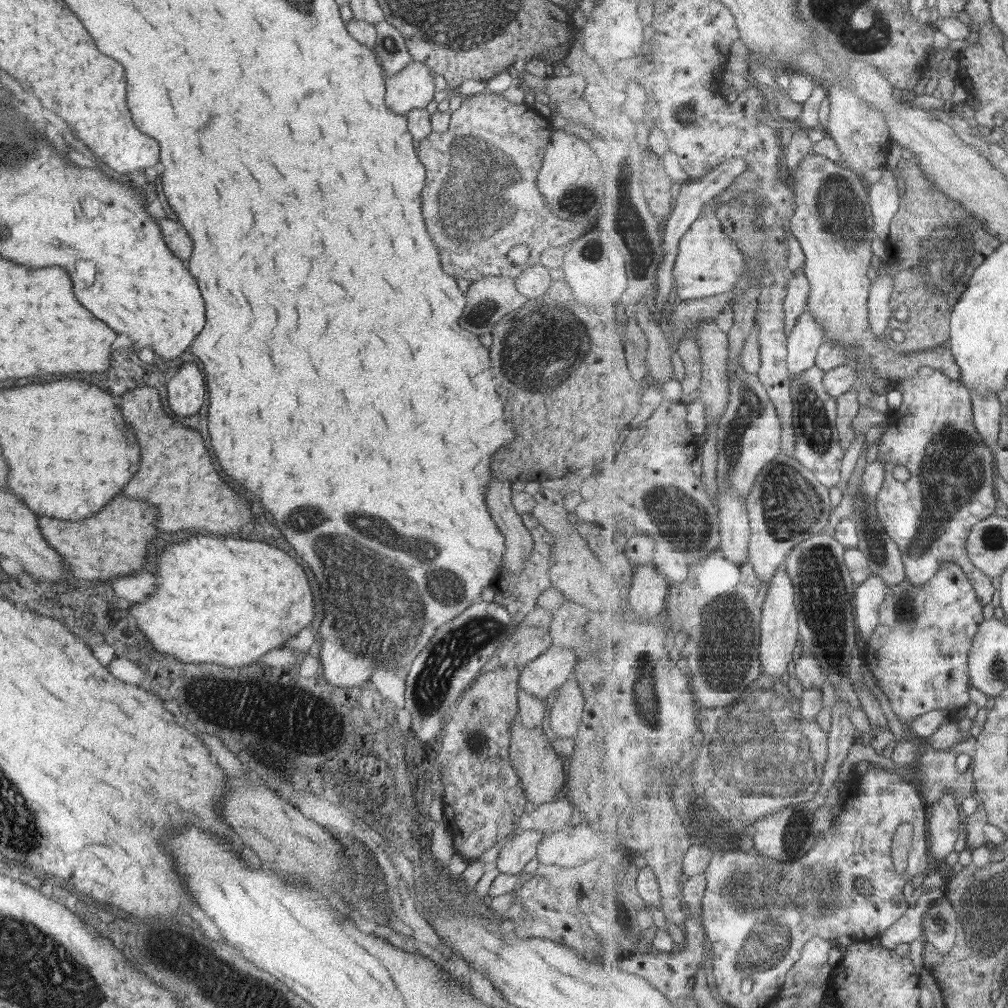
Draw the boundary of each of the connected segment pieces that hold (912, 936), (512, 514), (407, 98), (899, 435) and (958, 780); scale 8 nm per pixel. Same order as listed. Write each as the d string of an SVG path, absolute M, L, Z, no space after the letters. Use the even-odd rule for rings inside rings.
M929 890L917 900L916 906L910 908L910 913L903 916L902 921L891 926L882 936L882 944L888 948L898 948L900 944L916 942L925 936L925 916L929 912L932 900Z
M490 478L485 490L486 507L505 538L504 572L517 575L525 569L533 540L531 532L522 522L522 516L513 508L510 496L509 485L500 485L498 479Z
M410 61L404 69L385 77L385 105L406 116L414 109L425 109L434 96L433 72L427 63Z
M924 366L916 376L900 381L897 389L903 393L903 405L898 410L902 416L898 426L892 426L884 434L884 440L880 440L881 453L878 454L878 459L887 464L889 472L885 487L878 496L880 516L889 533L900 543L909 577L916 584L930 582L945 562L957 562L966 569L977 586L981 601L990 604L998 588L994 584L994 577L973 561L969 551L969 538L978 523L998 512L998 502L1001 500L996 496L995 475L999 471L995 450L977 428L974 391L964 381L955 380L932 366ZM900 464L912 473L906 482L894 476L894 470Z
M971 736L952 749L939 749L932 744L926 743L925 747L927 753L921 758L920 764L916 765L916 773L921 779L920 784L923 785L921 786L922 788L920 791L923 792L922 795L930 804L930 808L932 808L932 806L938 801L941 801L941 798L944 795L949 794L950 791L954 791L955 795L959 798L960 808L962 808L962 802L964 802L969 796L978 796L979 790L975 783L977 780L975 769L971 767L968 771L962 772L962 770L958 768L958 756L960 756L960 754L968 754L974 757L979 750L978 740L978 736Z

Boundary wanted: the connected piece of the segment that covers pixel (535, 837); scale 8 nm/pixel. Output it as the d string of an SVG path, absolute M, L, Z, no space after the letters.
M525 830L512 834L502 844L498 860L494 867L500 873L516 875L523 872L528 862L536 858L536 845L544 837L543 832Z

